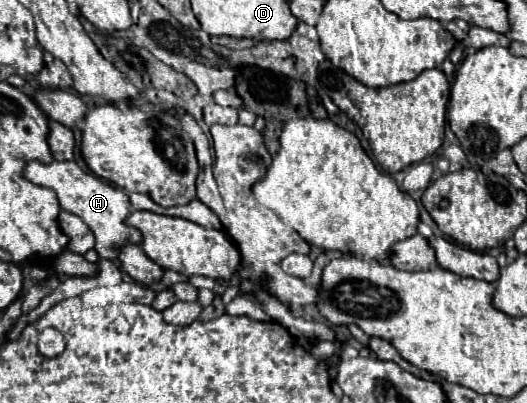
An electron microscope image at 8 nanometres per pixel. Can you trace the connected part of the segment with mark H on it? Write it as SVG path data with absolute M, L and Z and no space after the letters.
M58 159L28 161L24 165L24 173L22 175L30 183L36 183L36 185L52 189L54 195L56 195L58 205L84 223L84 227L94 235L94 249L92 251L100 259L114 261L120 247L124 247L126 243L134 243L134 245L138 243L138 239L140 239L138 231L122 223L122 217L130 209L128 195L122 189L102 181L100 177L96 177L92 173L80 171L80 167L74 161L58 161Z

